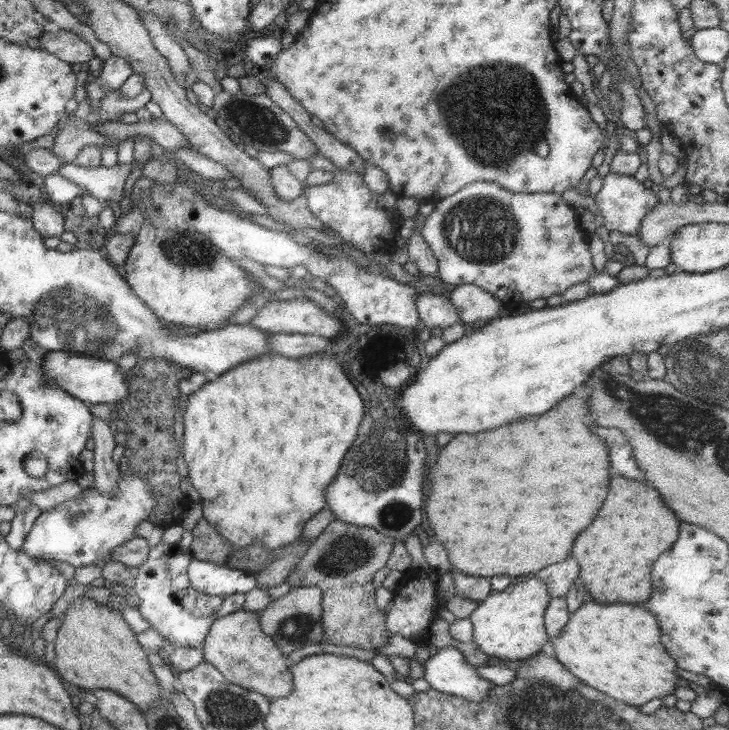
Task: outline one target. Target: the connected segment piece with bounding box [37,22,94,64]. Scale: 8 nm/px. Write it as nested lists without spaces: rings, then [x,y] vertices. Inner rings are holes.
[[[55,23],[45,24],[43,32],[37,38],[41,50],[51,53],[63,62],[77,64],[94,58],[88,43],[80,40],[75,33],[57,27]]]

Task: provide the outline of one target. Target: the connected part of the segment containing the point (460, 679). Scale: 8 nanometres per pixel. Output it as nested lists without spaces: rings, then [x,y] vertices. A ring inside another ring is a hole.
[[[451,646],[433,649],[430,657],[422,662],[423,680],[431,689],[451,696],[479,702],[493,686],[479,677],[475,667]]]

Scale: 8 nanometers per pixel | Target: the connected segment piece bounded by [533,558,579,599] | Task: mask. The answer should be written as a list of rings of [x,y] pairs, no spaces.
[[[567,558],[559,564],[551,564],[533,575],[541,580],[546,587],[550,599],[564,598],[573,582],[578,578],[579,568],[573,558]]]

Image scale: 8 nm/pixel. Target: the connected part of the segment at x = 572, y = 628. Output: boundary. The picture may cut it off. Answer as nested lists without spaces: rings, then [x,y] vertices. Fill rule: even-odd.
[[[593,600],[583,604],[575,612],[569,614],[567,622],[555,639],[549,639],[548,651],[573,676],[577,676],[583,684],[607,694],[615,700],[631,706],[639,707],[649,700],[663,698],[676,689],[677,665],[659,644],[659,624],[641,605],[611,604],[599,605]]]

